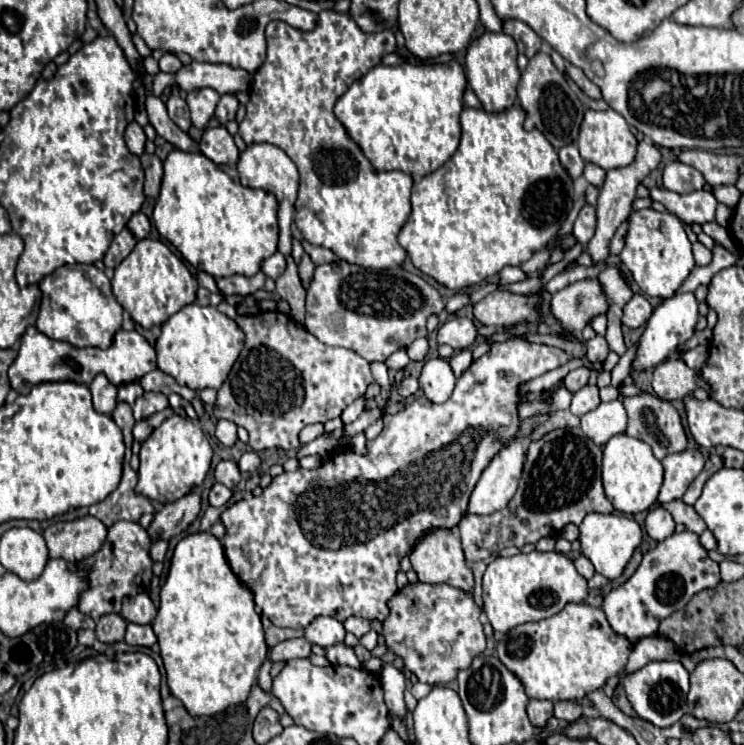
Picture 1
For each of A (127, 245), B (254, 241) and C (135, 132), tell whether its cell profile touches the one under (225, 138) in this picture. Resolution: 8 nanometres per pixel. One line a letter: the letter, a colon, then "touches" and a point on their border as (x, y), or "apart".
A: apart
B: touches (211, 160)
C: apart

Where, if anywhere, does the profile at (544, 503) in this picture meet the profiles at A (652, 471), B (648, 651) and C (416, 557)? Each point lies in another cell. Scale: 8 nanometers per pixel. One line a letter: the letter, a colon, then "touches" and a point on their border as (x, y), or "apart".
A: touches (602, 482)
B: apart
C: touches (462, 548)

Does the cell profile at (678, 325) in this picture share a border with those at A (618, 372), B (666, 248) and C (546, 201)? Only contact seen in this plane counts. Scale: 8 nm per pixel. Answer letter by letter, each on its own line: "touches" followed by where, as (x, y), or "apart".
A: touches (635, 354)
B: touches (667, 297)
C: apart

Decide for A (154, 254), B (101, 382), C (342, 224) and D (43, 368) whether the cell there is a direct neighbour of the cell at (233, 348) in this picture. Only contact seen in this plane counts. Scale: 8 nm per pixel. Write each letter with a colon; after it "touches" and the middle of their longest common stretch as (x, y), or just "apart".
A: touches (178, 310)
B: apart
C: apart
D: touches (156, 356)

